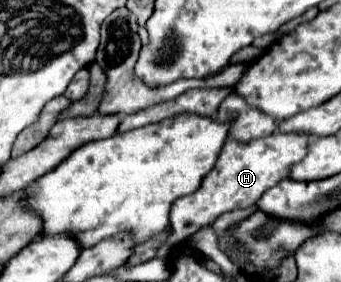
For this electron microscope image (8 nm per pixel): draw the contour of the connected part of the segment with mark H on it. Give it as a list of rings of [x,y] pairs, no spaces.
[[[273,133],[263,139],[255,139],[251,143],[239,143],[233,139],[227,139],[215,167],[207,177],[203,177],[201,187],[185,197],[179,197],[171,205],[171,227],[177,243],[185,241],[189,235],[193,235],[197,229],[213,223],[221,213],[233,211],[233,209],[247,209],[257,203],[257,199],[277,185],[281,179],[289,175],[289,167],[297,161],[301,161],[307,155],[307,143],[309,137],[303,133]]]

